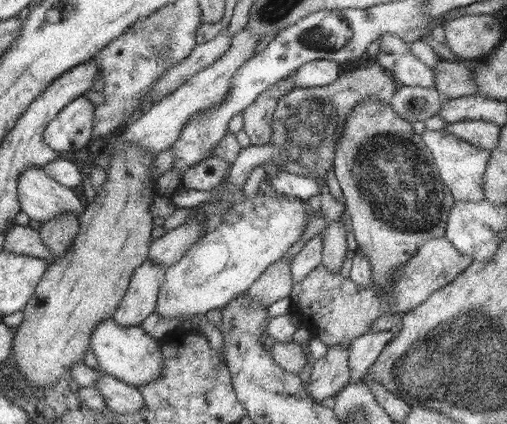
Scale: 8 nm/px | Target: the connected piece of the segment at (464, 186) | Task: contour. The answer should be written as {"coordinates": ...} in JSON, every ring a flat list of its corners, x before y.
{"coordinates":[[444,129,429,130,422,132,425,145,430,148,434,156,435,167,437,167,441,179,453,194,454,201,461,203,477,203,485,199,483,194,483,176,488,168,490,152,484,148,477,148,462,138,447,132]]}

